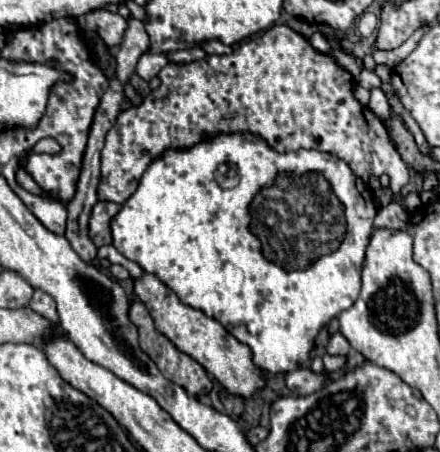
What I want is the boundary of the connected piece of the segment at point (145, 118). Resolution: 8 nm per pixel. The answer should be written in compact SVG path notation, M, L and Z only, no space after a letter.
M273 25L265 33L241 43L231 55L207 55L193 63L167 63L159 71L161 85L151 91L139 105L123 109L113 127L107 131L105 147L101 151L101 183L99 199L125 203L137 189L137 183L149 163L167 149L189 149L207 137L229 133L253 133L263 137L275 151L317 149L327 151L351 167L351 171L369 183L371 177L387 173L391 177L391 191L399 193L409 181L409 169L397 153L385 121L381 121L369 107L363 107L355 95L355 79L337 61L311 47L309 39L287 25Z

